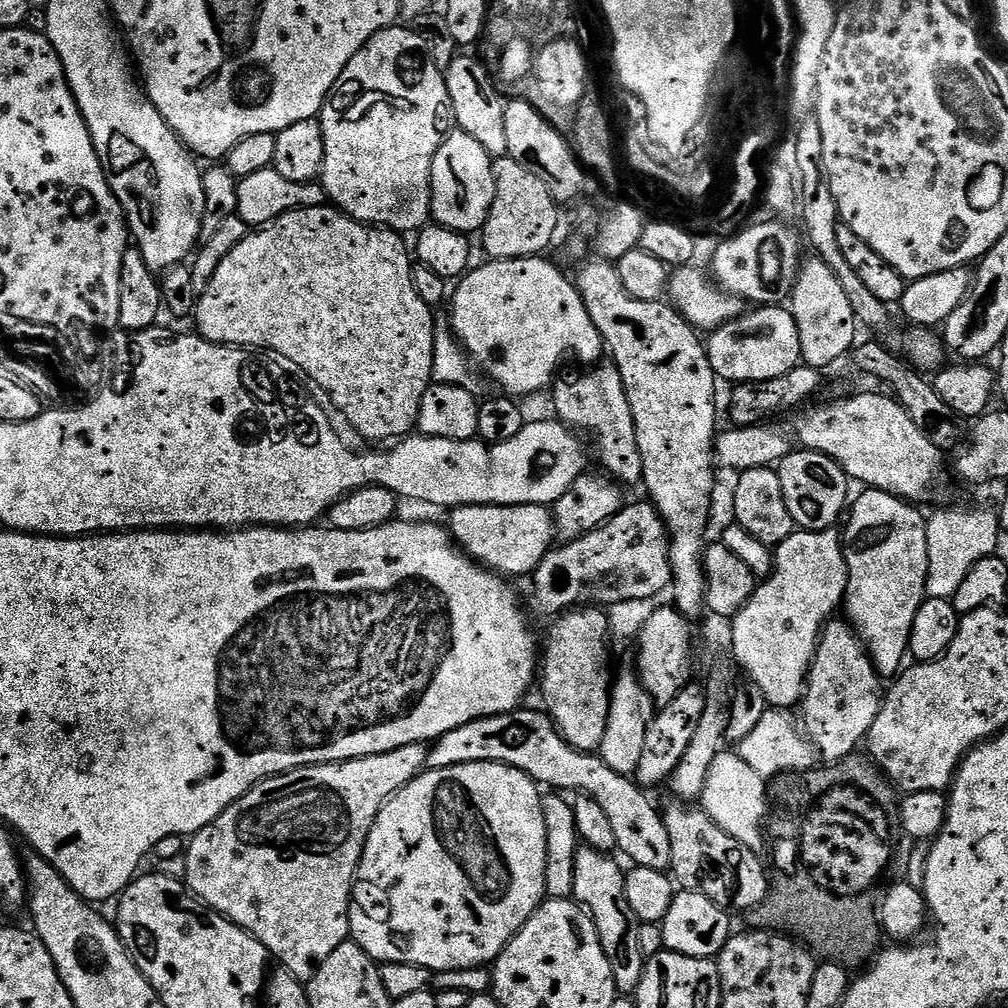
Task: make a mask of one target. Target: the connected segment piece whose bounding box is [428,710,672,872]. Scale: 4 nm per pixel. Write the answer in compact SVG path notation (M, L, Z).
M524 711L478 718L458 726L458 730L442 734L428 748L428 768L453 768L470 762L509 764L511 768L522 770L545 789L594 798L594 802L602 806L606 818L610 818L617 849L621 853L624 851L635 867L668 872L672 867L670 834L664 825L661 809L652 805L651 798L644 793L647 791L632 776L610 770L603 755L571 748L547 712Z

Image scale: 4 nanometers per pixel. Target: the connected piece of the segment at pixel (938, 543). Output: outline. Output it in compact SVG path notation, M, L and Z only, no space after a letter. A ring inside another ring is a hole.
M944 508L927 517L926 550L928 551L929 597L947 600L956 595L958 586L982 558L997 555L1000 544L1000 518L988 508Z

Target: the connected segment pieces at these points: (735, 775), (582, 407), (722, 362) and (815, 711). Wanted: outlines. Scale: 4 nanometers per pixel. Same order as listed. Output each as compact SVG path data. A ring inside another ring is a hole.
M720 752L710 765L710 778L706 778L706 790L699 798L702 810L724 833L730 834L752 851L761 851L762 817L768 814L767 781L755 773L737 753Z
M611 362L585 367L584 372L561 371L551 389L555 419L577 433L589 432L596 443L596 456L605 473L621 486L639 485L644 479L642 454L638 450L638 434L634 430L634 414L622 386L622 374Z
M760 306L713 331L706 347L710 366L721 381L732 380L733 385L757 384L782 378L801 363L798 326L791 311L784 306Z
M844 618L827 621L820 634L820 643L816 645L812 666L808 669L802 697L807 731L815 751L820 751L821 761L842 760L867 741L870 726L874 726L874 718L878 718L880 705L884 702L880 683L882 677L851 623Z

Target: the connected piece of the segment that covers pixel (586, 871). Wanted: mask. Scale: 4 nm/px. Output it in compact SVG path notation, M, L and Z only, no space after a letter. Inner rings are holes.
M582 846L574 862L574 890L572 896L577 904L583 906L591 916L602 942L602 950L610 962L614 974L616 991L620 994L635 993L644 973L645 956L642 946L638 946L638 930L641 922L626 898L626 872L609 853L599 852Z

